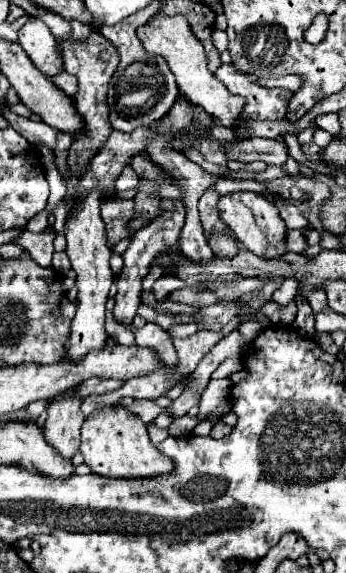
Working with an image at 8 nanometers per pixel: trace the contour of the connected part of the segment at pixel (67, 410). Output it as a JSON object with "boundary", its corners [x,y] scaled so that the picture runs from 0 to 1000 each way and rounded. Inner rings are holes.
{"boundary":[[[182,689],[159,693],[136,714],[142,728],[124,742],[124,759],[165,791],[205,805],[205,798],[228,787],[228,749],[246,724],[228,717],[234,696],[176,693]]]}

